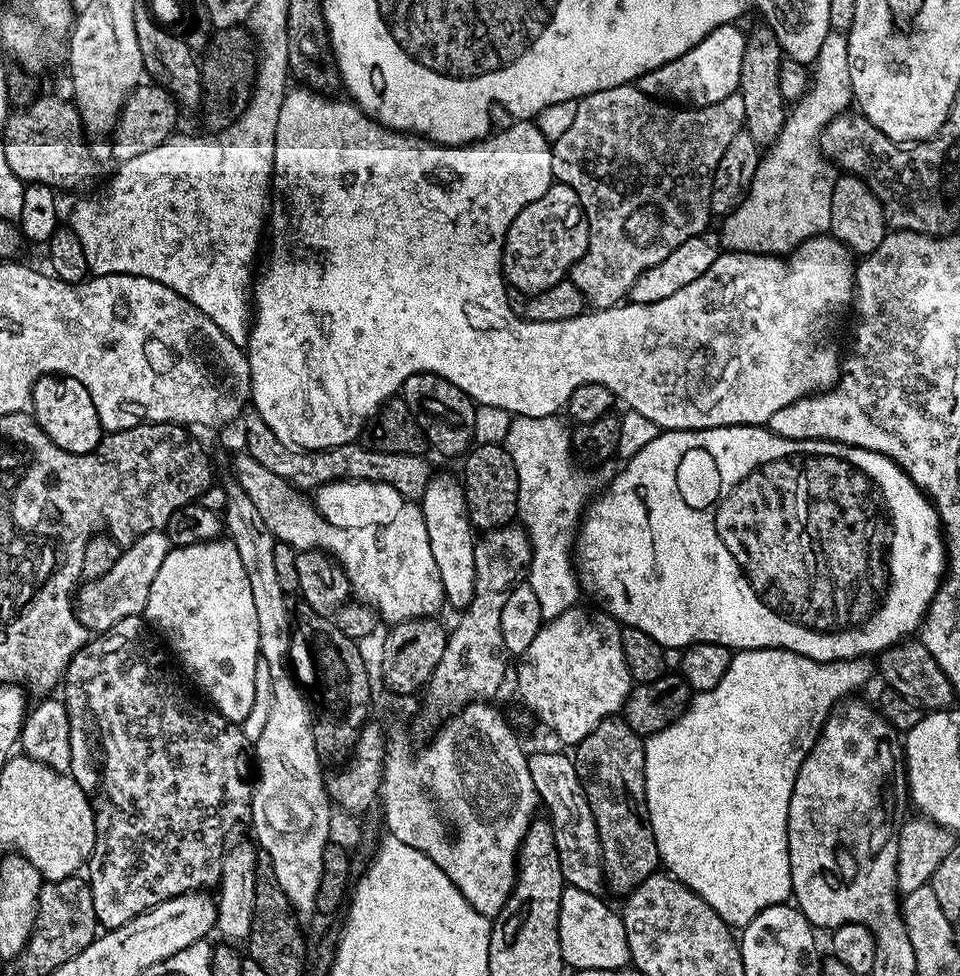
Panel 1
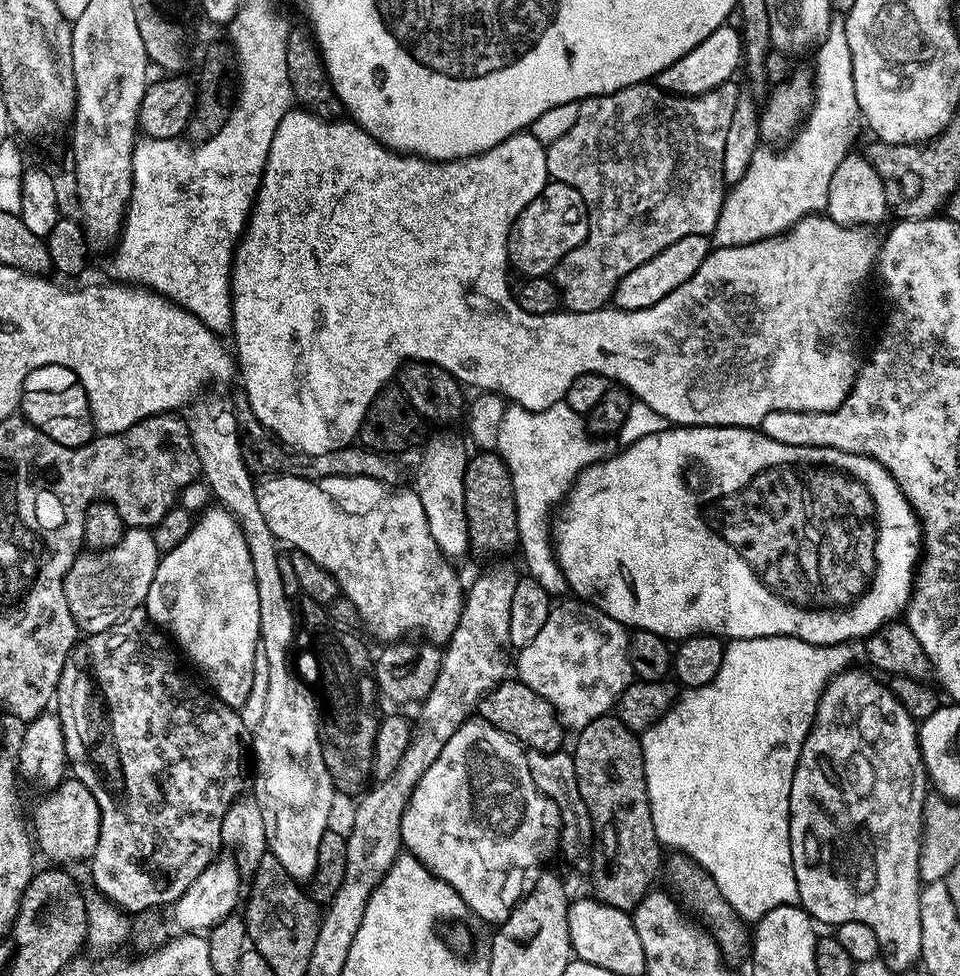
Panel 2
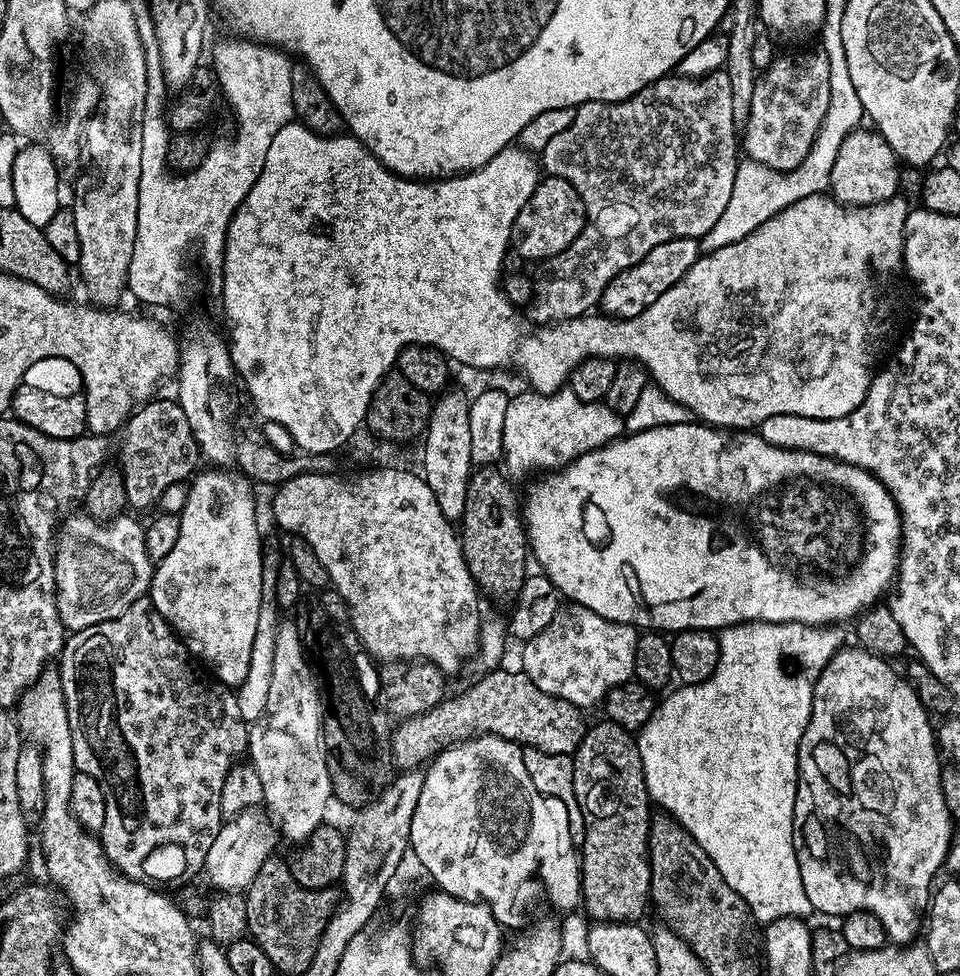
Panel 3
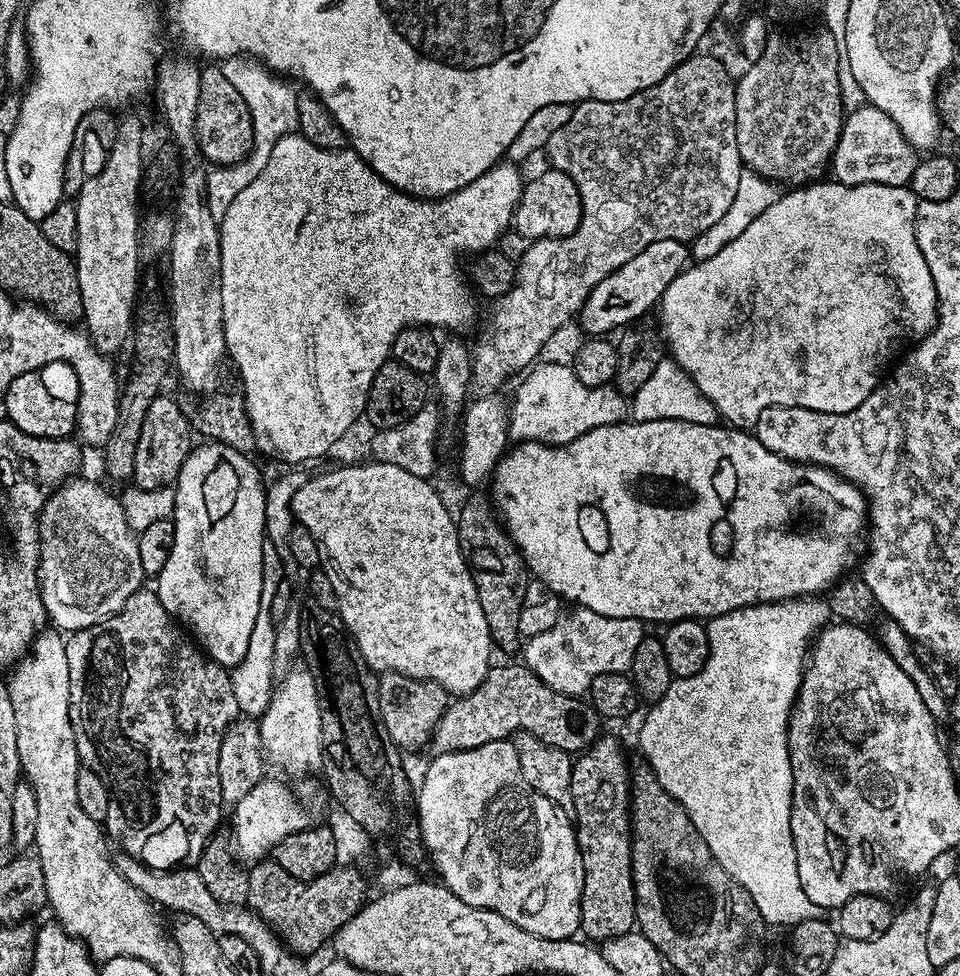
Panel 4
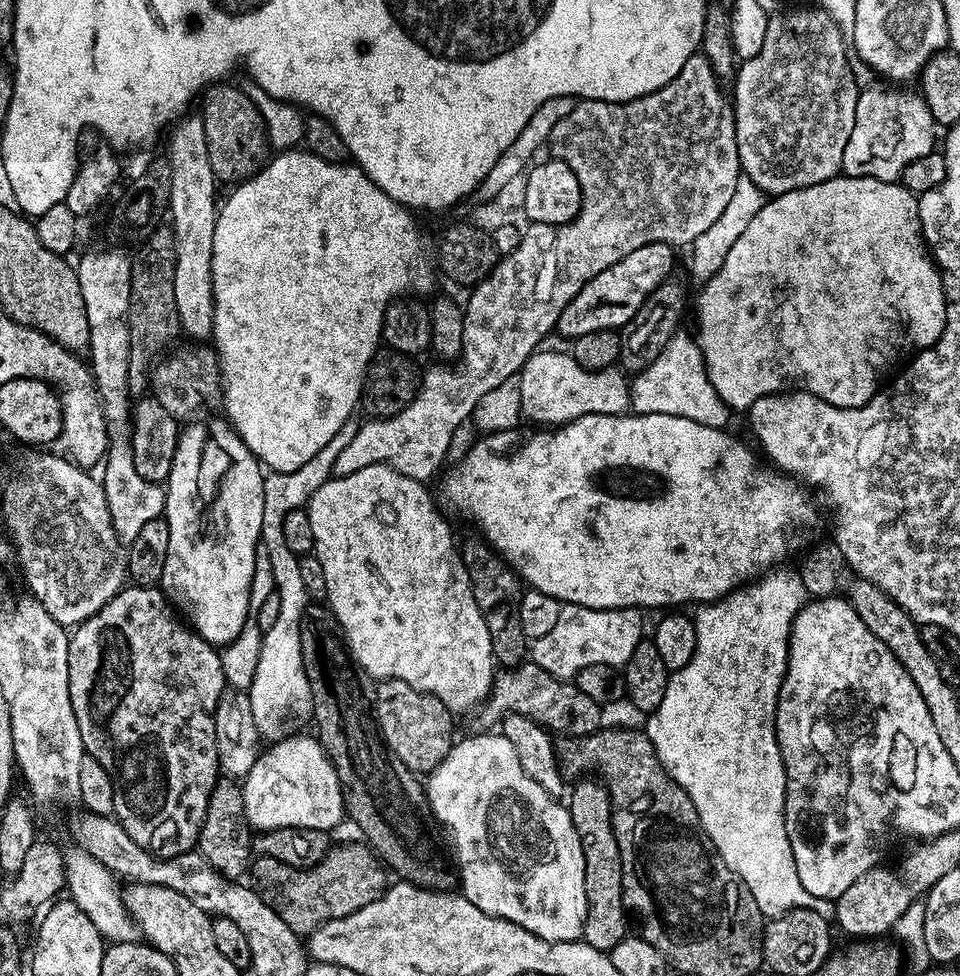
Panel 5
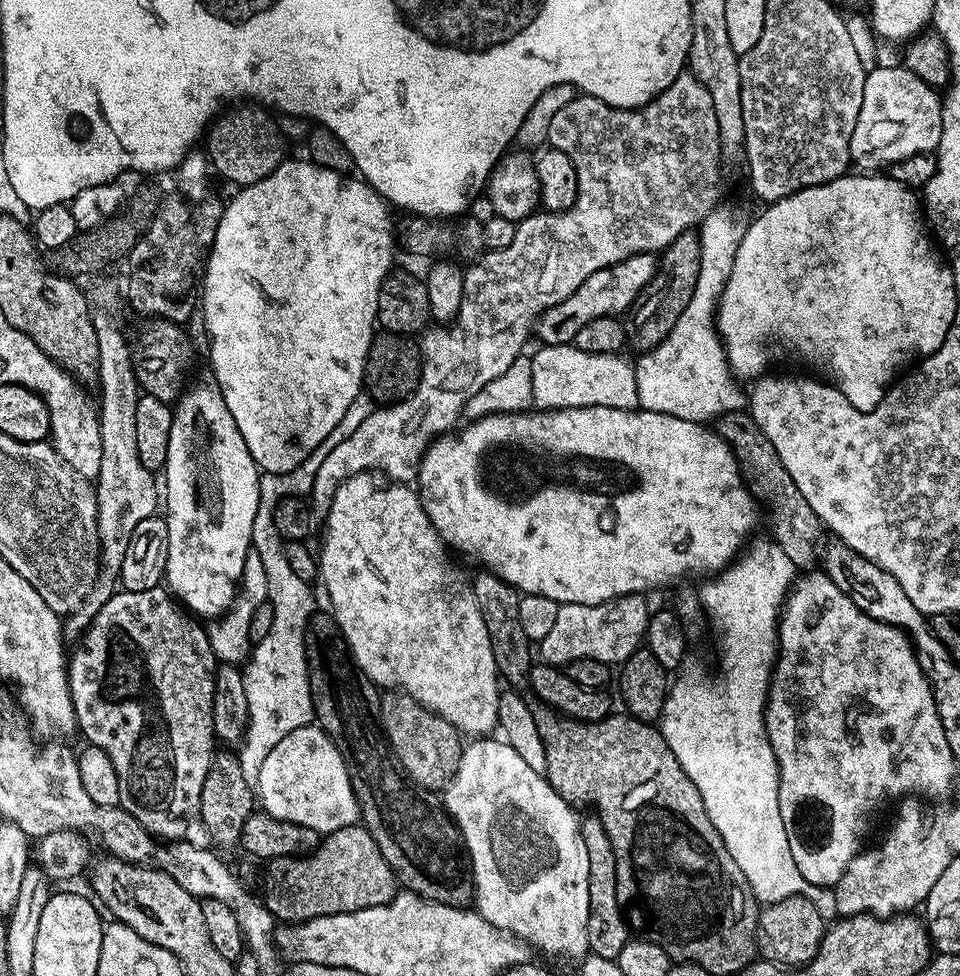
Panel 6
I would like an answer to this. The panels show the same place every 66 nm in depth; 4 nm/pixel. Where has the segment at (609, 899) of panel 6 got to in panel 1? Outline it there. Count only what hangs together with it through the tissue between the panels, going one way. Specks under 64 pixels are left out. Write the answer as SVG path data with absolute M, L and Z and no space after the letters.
M621 715L607 716L580 742L575 745L574 759L576 773L580 776L580 784L584 787L584 797L588 800L590 810L594 814L594 822L600 839L604 866L604 882L609 889L627 894L635 890L646 878L650 878L661 867L658 846L654 842L652 827L644 811L647 809L646 786L644 785L644 740L631 730Z

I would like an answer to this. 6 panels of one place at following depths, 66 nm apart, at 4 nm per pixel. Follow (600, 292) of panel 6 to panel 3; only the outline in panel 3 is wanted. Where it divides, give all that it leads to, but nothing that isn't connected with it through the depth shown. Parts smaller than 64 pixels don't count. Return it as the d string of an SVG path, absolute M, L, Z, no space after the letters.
M691 236L662 242L662 246L654 246L654 250L650 250L650 254L642 258L642 262L618 274L610 282L610 286L606 286L599 302L603 315L614 316L618 320L636 319L638 314L642 314L651 304L658 302L658 298L666 294L666 290L676 287L679 280L686 274L686 270L694 266L694 262L701 254L699 239Z

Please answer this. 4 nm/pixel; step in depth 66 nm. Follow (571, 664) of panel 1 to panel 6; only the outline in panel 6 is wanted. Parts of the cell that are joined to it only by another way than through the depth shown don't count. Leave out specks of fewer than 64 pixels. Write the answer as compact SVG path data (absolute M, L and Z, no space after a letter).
M637 594L601 604L561 604L554 630L538 641L539 659L557 666L566 666L578 658L594 658L609 666L623 665L645 643L650 607L644 600L647 599Z

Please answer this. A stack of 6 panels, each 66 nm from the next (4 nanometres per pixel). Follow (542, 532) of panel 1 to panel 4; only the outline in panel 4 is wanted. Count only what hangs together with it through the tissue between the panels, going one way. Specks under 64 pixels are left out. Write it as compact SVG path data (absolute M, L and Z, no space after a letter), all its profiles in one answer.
M567 363L539 364L523 377L525 380L517 386L512 404L510 400L507 423L508 435L513 441L533 440L539 444L569 444L591 428L603 424L622 424L629 419L629 397L623 396L615 386L586 386Z

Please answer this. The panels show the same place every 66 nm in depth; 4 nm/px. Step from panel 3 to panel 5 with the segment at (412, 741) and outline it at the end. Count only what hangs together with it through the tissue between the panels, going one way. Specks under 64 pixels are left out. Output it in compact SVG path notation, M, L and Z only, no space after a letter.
M525 662L515 668L504 668L497 671L492 678L492 689L488 698L475 713L477 729L488 730L499 725L506 716L513 714L530 718L534 723L541 724L549 733L557 737L589 736L599 732L604 720L605 709L590 694L586 694L577 684L554 678L554 674L546 674L542 666Z

